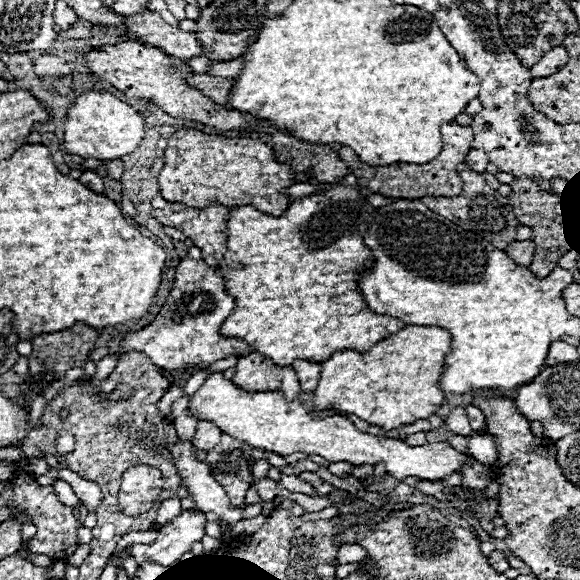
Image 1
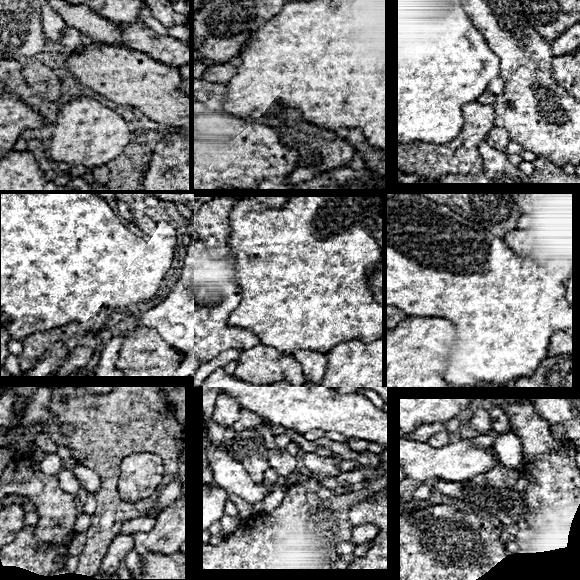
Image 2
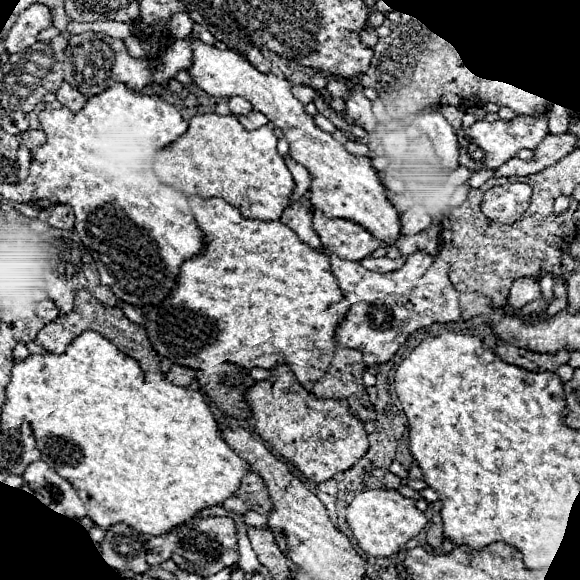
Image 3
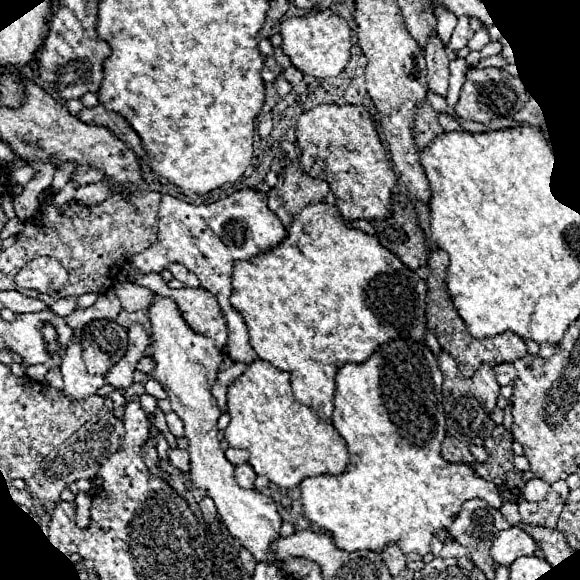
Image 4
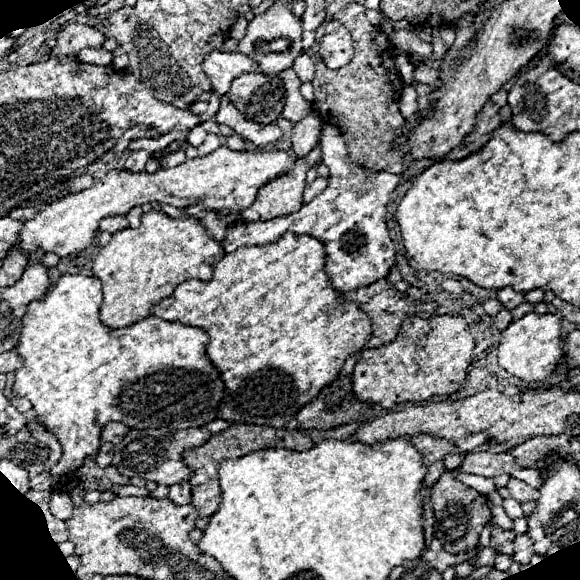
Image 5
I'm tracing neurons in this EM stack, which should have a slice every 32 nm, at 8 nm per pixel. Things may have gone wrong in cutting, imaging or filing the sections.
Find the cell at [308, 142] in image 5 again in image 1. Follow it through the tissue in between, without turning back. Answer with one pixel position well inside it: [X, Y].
[208, 436]

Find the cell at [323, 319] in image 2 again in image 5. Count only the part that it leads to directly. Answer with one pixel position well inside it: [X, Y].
[279, 331]

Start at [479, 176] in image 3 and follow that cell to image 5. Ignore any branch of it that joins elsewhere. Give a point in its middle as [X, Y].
[303, 67]

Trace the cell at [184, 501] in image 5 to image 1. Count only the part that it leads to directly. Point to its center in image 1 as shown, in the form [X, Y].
[477, 161]

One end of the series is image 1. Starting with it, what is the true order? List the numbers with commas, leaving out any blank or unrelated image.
1, 2, 3, 4, 5

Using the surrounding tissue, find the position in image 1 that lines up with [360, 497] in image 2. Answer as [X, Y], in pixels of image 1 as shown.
[341, 519]

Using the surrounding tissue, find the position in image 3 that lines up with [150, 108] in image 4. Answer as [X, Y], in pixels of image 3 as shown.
[508, 392]

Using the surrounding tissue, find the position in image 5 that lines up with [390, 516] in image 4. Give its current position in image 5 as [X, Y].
[54, 361]

